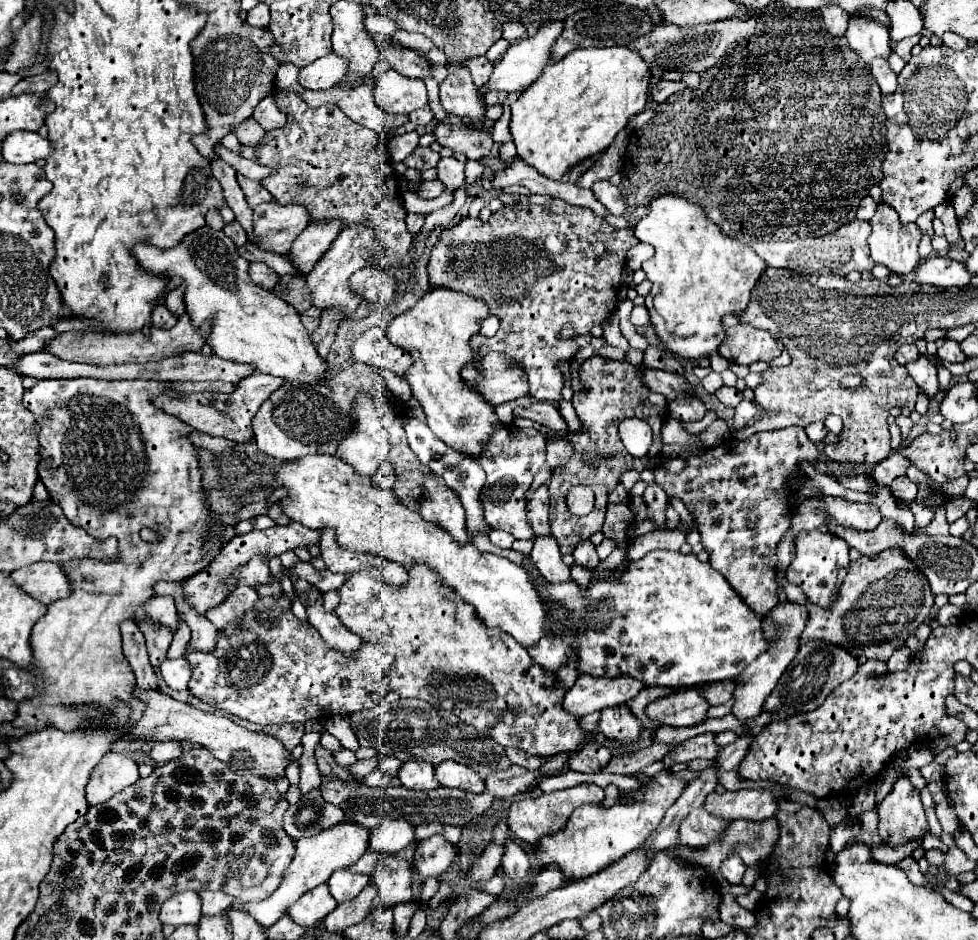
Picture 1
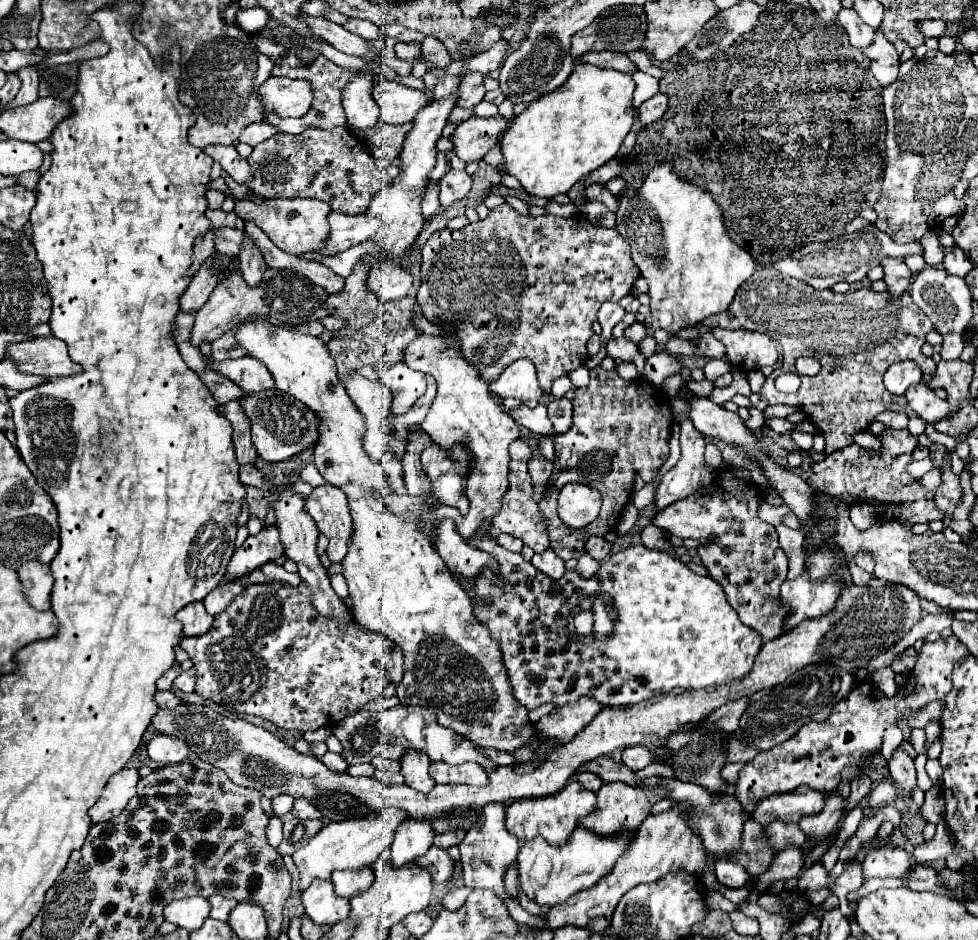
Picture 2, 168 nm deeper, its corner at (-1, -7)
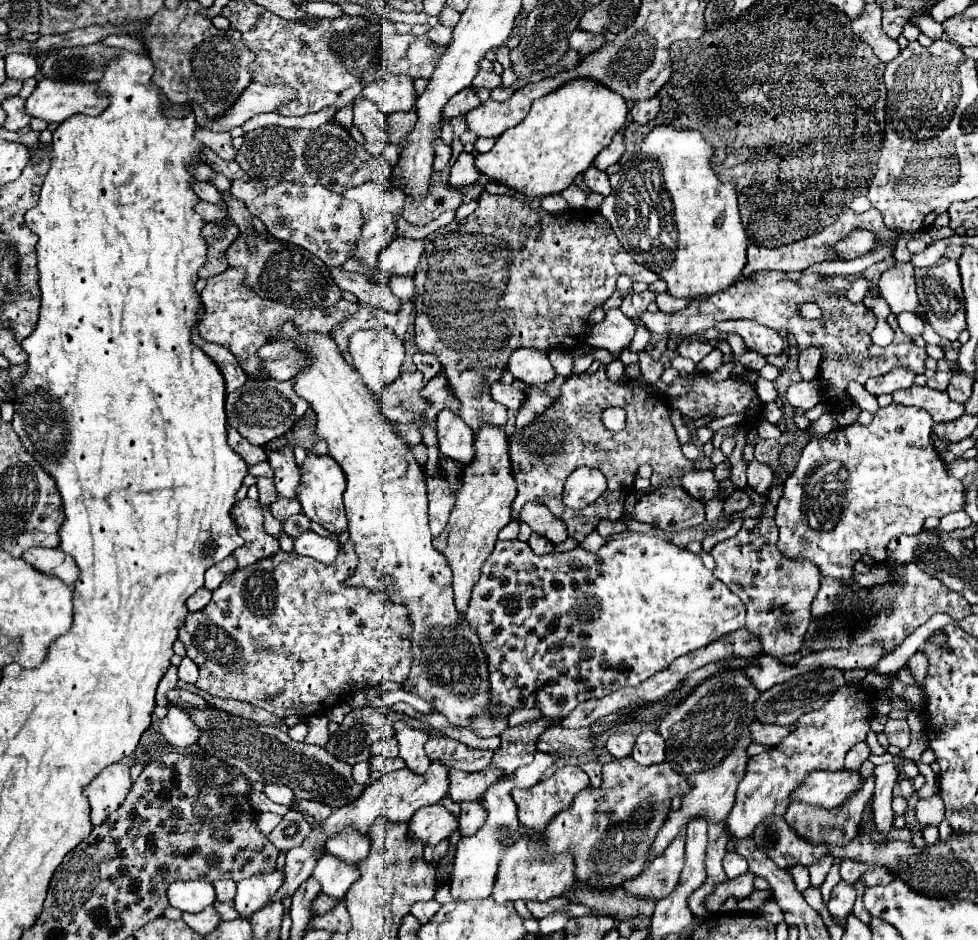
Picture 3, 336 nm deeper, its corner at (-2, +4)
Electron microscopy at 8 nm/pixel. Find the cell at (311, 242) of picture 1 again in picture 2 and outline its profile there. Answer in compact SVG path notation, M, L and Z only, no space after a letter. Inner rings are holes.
M331 212L329 226L331 226L331 236L327 240L327 248L321 252L323 256L333 256L375 236L383 226L383 220L369 214L351 216L343 212Z

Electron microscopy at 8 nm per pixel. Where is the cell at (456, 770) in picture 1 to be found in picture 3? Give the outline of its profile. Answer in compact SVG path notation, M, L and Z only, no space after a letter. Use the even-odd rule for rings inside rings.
M430 737L424 751L432 761L440 761L450 769L460 769L468 773L486 769L494 755L494 751L480 751L448 737Z

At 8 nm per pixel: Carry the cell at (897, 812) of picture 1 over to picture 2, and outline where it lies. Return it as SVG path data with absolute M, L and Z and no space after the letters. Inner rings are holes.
M901 746L893 750L893 754L889 758L889 770L891 770L891 778L901 788L903 800L909 802L911 800L911 792L917 786L917 778L915 778L913 758Z

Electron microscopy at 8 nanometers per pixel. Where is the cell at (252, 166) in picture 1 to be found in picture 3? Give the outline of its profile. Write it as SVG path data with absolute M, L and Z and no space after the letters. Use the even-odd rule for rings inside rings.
M196 129L196 139L200 139L204 145L208 145L208 149L212 149L218 157L222 157L224 161L234 161L238 149L232 147L232 137L230 133L214 133L210 129Z

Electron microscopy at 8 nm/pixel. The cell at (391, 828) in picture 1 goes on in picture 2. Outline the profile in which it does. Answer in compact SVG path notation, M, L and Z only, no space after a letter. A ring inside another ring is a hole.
M409 820L403 822L391 844L391 860L395 868L401 868L409 862L421 858L433 846L433 826L427 820Z

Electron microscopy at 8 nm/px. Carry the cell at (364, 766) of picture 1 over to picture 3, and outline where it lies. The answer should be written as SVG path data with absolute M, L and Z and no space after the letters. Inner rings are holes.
M312 715L308 717L308 737L304 739L304 743L314 743L314 745L320 745L320 747L326 747L328 745L328 719L326 715Z

